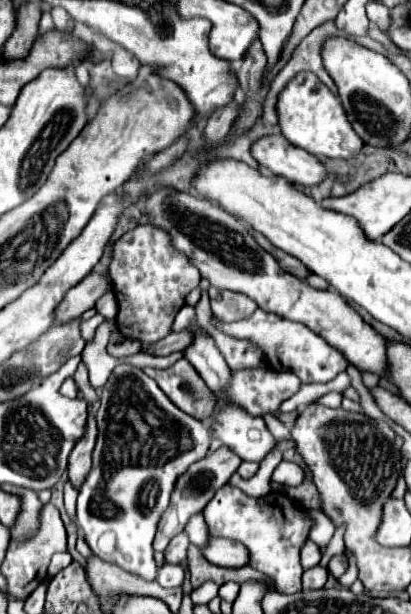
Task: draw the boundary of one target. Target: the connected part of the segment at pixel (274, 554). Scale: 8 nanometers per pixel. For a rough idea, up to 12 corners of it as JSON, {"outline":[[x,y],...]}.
{"outline":[[222,486],[210,536],[242,542],[280,594],[302,590],[310,520],[286,494]]}

